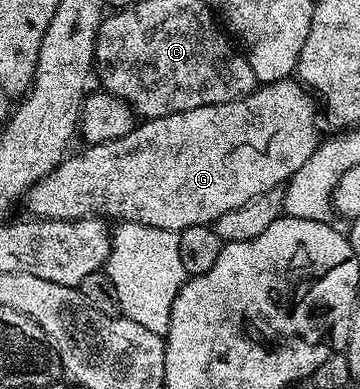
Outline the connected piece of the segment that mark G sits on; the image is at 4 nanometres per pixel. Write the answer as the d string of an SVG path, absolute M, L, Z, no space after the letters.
M288 77L276 83L265 83L256 86L241 99L225 101L217 105L201 105L197 109L189 109L181 113L169 113L165 117L156 119L143 119L125 137L117 137L108 143L92 143L80 155L72 154L56 165L43 179L36 181L27 190L25 204L31 210L30 214L37 219L86 219L88 217L106 217L108 220L122 221L125 223L140 223L149 225L153 229L169 229L173 232L181 232L193 225L211 225L221 213L229 213L229 209L237 209L237 205L245 205L245 201L253 201L253 197L261 197L269 193L275 187L283 187L289 179L297 173L301 167L312 157L315 148L321 142L319 127L315 124L315 111L317 115L317 103L312 92L304 84Z

